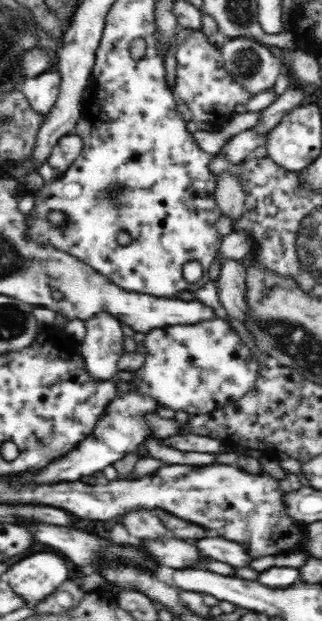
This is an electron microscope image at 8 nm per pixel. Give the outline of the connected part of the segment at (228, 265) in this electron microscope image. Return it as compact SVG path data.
M225 259L216 280L218 296L228 315L243 323L245 317L244 290L246 269L241 261Z

